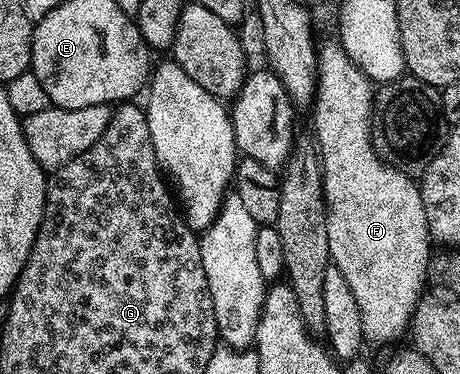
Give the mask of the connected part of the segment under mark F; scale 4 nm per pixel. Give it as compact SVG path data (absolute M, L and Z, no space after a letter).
M340 42L333 44L320 45L317 53L317 95L313 98L311 111L313 111L313 129L312 135L315 137L317 150L321 158L321 175L323 177L321 185L325 191L325 217L327 218L327 239L330 243L330 261L332 267L339 269L343 274L343 278L347 278L347 286L349 292L355 298L355 302L359 306L359 318L361 319L361 334L373 344L389 344L385 346L393 346L398 343L397 340L401 335L406 335L407 329L413 322L413 311L427 288L426 272L428 270L429 259L431 257L431 237L429 234L429 223L427 222L427 214L423 206L423 198L418 181L412 176L408 176L405 172L392 168L390 164L385 163L377 150L373 146L373 97L375 95L375 85L373 81L367 79L363 74L363 70L359 70L359 66L355 66L355 62L350 58L349 54L343 50Z

